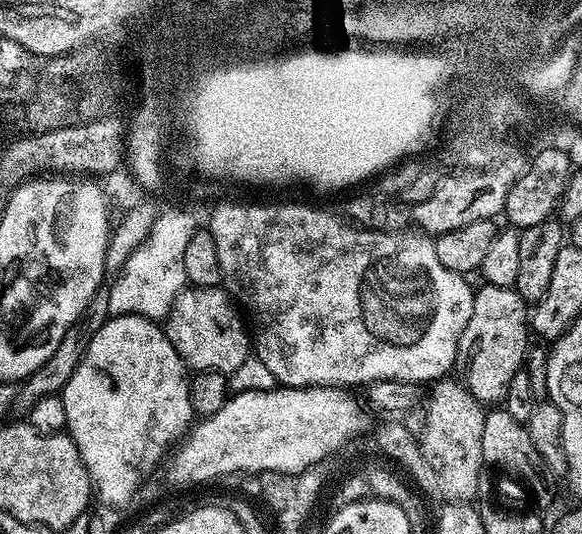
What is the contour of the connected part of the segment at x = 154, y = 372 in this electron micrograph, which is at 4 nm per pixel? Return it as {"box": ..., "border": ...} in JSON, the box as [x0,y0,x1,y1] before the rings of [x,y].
{"box":[60,315,195,507],"border":[[[142,315],[107,318],[100,333],[92,337],[80,365],[76,365],[72,381],[68,381],[60,393],[64,410],[68,412],[66,431],[78,446],[97,502],[99,499],[110,507],[122,507],[133,501],[138,486],[153,473],[158,462],[161,464],[167,458],[171,448],[192,426],[195,414],[188,397],[189,388],[188,368],[155,320],[145,319]]]}

